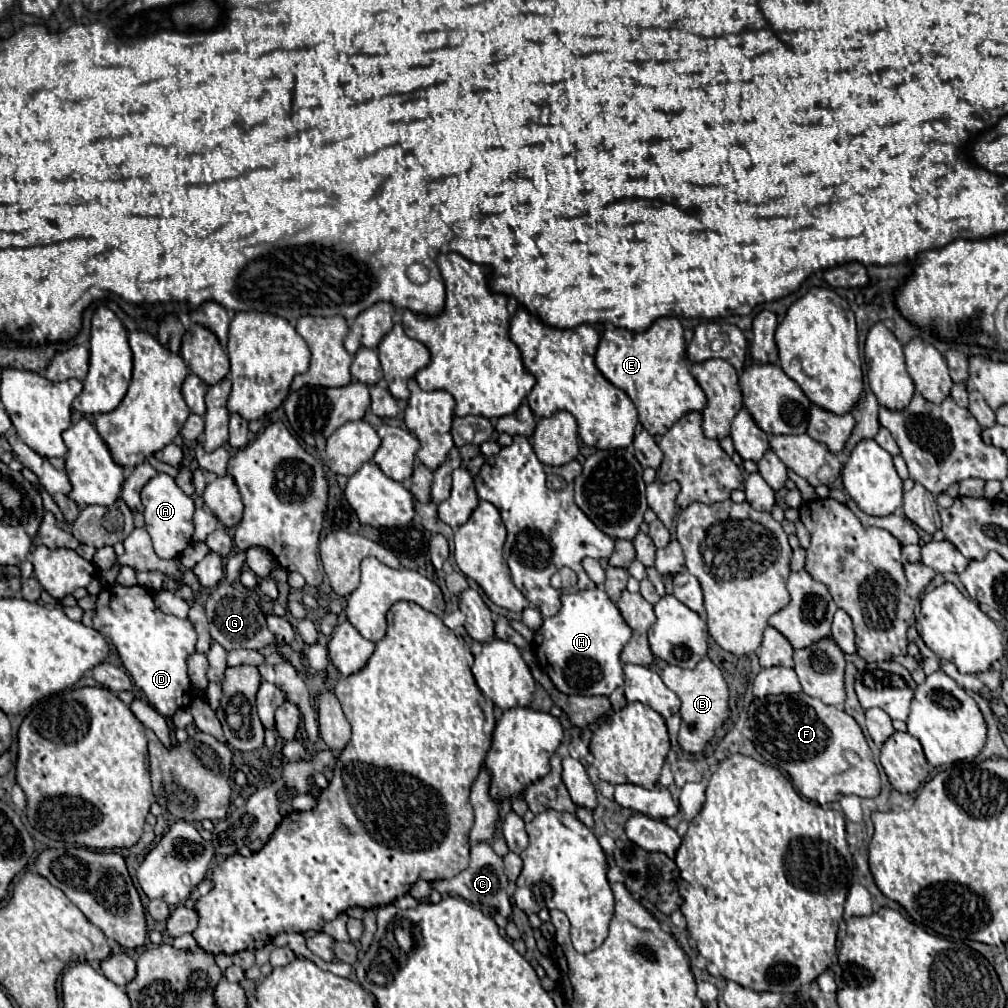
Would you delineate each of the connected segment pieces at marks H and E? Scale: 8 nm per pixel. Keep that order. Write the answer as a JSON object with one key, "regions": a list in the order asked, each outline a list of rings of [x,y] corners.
{"regions":[[[[603,589],[577,591],[561,595],[559,613],[545,619],[535,631],[533,653],[557,691],[565,695],[609,697],[623,685],[623,665],[619,655],[629,639],[629,625]]],[[[661,317],[657,319],[647,331],[635,333],[629,329],[609,329],[603,333],[601,343],[597,347],[595,355],[597,369],[621,391],[629,395],[629,399],[635,403],[639,411],[639,423],[651,433],[651,435],[663,435],[679,417],[683,417],[689,411],[699,411],[705,407],[707,399],[699,383],[689,371],[689,363],[685,359],[685,339],[683,339],[683,327],[675,317]]]]}

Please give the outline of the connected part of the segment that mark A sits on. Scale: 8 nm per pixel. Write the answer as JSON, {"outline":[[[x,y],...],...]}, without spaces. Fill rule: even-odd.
{"outline":[[[159,473],[153,477],[141,491],[141,501],[145,505],[145,529],[153,539],[153,549],[161,559],[173,559],[183,553],[183,549],[191,543],[193,535],[193,499],[187,497],[173,481],[173,477]]]}

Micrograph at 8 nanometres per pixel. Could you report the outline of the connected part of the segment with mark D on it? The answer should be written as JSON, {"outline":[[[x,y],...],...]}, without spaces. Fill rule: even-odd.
{"outline":[[[113,583],[97,597],[93,627],[111,639],[133,683],[163,717],[173,717],[185,703],[189,705],[191,683],[187,677],[187,657],[195,651],[197,641],[189,619],[159,613],[153,607],[153,595],[141,585],[123,587]]]}

